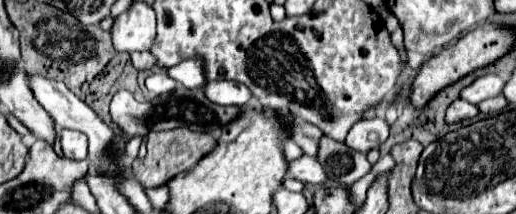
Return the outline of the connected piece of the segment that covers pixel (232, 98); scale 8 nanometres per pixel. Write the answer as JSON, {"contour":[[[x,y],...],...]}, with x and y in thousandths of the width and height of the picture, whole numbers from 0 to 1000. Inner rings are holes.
{"contour":[[[417,374],[397,393],[397,449],[428,495],[475,495],[486,467],[486,421],[475,393],[459,393],[452,374]]]}

